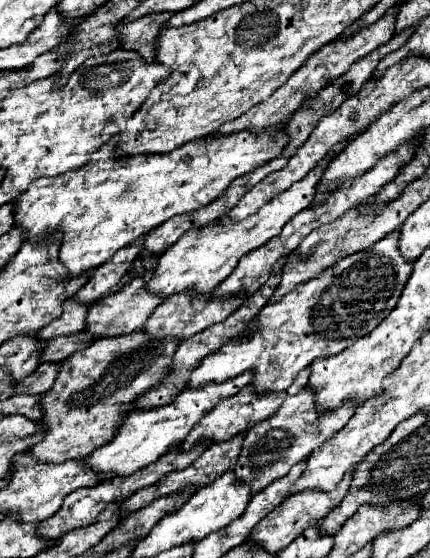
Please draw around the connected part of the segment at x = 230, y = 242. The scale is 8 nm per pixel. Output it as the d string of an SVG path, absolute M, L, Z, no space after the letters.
M337 144L327 160L323 160L319 164L319 168L315 168L315 172L309 172L303 180L299 180L299 184L293 184L287 192L281 192L279 196L275 196L275 200L271 200L271 204L259 208L259 212L255 212L255 216L247 216L247 220L241 220L239 224L233 224L231 228L219 228L215 226L207 226L207 228L197 228L191 230L187 234L183 234L173 246L169 246L157 262L157 268L153 272L153 276L145 282L147 292L155 294L155 296L171 296L171 294L179 294L179 292L187 292L191 296L209 296L237 266L237 262L251 250L263 246L267 240L271 240L273 236L277 236L281 232L281 228L301 210L305 210L307 206L311 206L311 198L315 194L315 184L319 182L327 162L345 148L345 144Z

